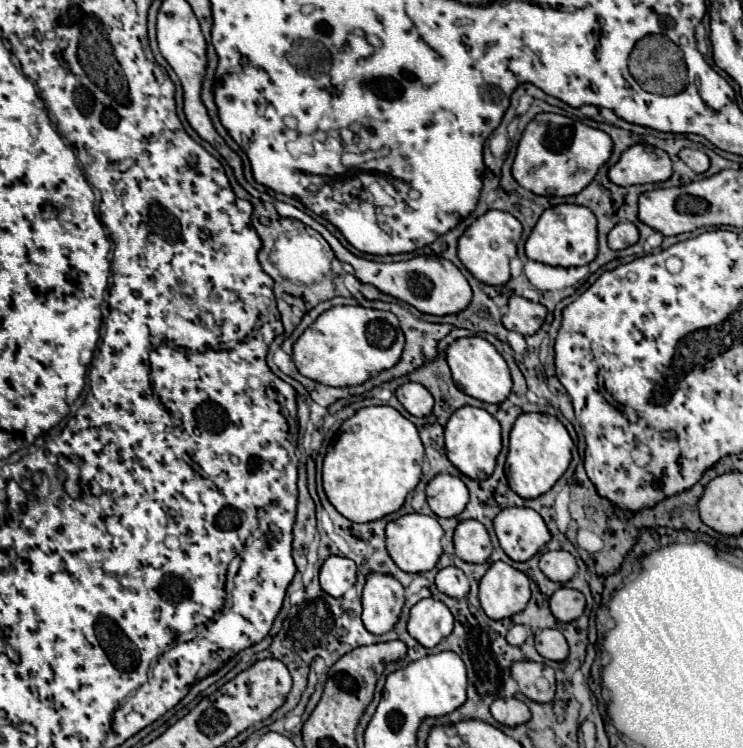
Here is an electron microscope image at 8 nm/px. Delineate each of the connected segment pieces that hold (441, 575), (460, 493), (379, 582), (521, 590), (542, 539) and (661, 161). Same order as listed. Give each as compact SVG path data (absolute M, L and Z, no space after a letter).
M446 566L436 574L436 588L452 598L464 598L470 590L470 584L460 568Z
M448 472L436 474L428 482L426 494L428 494L428 506L432 508L432 512L442 518L458 516L468 504L466 484L458 476L452 476Z
M372 572L362 590L362 622L372 634L386 634L404 606L404 586L394 576Z
M492 562L480 580L478 598L492 620L510 618L522 612L530 600L528 578L506 562Z
M504 508L494 518L494 530L502 550L514 562L530 560L550 540L542 516L532 508Z
M634 144L622 152L620 160L608 170L608 178L618 186L654 184L672 176L670 156L654 146Z

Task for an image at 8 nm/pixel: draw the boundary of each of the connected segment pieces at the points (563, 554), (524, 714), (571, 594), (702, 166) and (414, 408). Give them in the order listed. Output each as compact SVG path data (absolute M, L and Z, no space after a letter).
M550 550L540 556L540 570L554 582L568 582L576 572L576 558L566 550Z
M516 698L494 700L490 706L490 712L496 722L506 724L506 726L518 726L518 724L524 724L530 720L528 706Z
M558 588L550 598L550 610L558 622L576 620L584 612L584 596L574 588Z
M684 148L684 150L680 150L680 160L686 164L686 166L690 166L694 172L698 172L698 174L702 174L702 172L706 172L708 170L708 166L710 166L710 160L708 160L708 156L704 154L704 152L700 152L700 150L692 150L692 148Z
M406 382L402 384L398 390L396 390L396 398L400 400L400 404L412 414L412 416L418 416L418 418L424 418L432 412L432 406L434 406L434 400L432 400L432 394L422 386L422 384L416 384L416 382Z

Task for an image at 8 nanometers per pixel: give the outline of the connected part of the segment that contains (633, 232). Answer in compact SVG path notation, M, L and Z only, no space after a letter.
M620 222L608 234L608 246L612 250L622 250L638 242L638 228L632 222Z

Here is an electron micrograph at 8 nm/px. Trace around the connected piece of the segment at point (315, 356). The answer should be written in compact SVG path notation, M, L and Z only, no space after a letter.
M332 306L310 324L294 342L294 364L298 372L326 386L354 386L370 378L372 372L392 368L402 354L404 334L398 318L388 310L362 306Z

